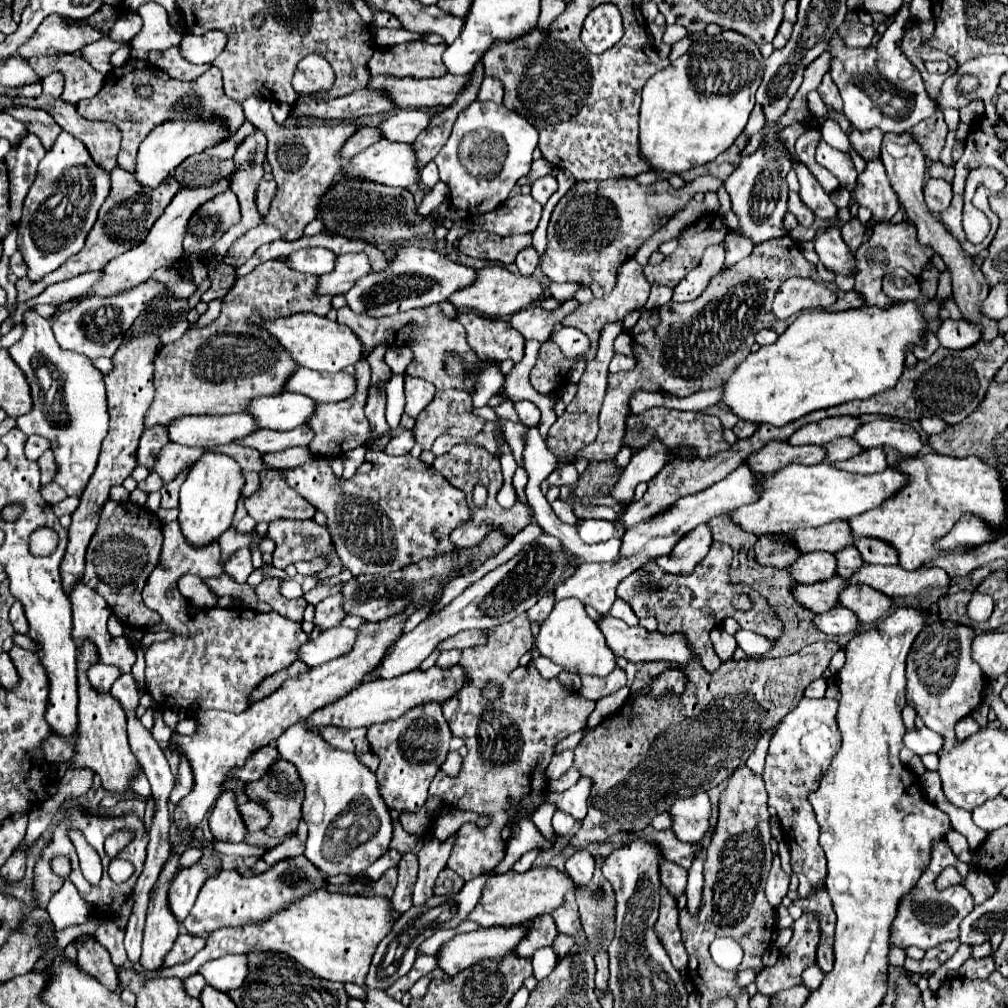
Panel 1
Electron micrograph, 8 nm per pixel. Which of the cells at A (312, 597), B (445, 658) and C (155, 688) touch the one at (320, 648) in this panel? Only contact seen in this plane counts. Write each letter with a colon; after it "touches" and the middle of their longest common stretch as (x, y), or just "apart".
A: apart
B: apart
C: touches (300, 647)

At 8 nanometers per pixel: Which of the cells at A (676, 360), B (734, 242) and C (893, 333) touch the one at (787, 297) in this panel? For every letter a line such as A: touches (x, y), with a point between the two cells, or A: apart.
A: touches (781, 284)
B: apart
C: touches (814, 309)

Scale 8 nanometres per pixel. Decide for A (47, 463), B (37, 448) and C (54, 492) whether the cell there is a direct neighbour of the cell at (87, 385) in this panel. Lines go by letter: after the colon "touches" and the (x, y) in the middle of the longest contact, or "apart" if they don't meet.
A: touches (55, 463)
B: touches (47, 439)
C: touches (61, 487)

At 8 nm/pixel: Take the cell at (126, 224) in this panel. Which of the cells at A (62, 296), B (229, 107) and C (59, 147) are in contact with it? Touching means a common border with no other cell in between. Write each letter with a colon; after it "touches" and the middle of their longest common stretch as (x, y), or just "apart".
A: touches (68, 279)
B: touches (125, 169)
C: touches (86, 239)

